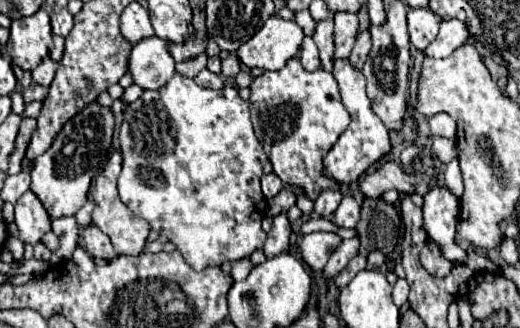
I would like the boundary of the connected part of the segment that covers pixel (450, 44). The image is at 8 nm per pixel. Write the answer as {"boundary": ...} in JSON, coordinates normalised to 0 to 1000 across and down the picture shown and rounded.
{"boundary":[[[856,61],[856,67],[848,67],[844,110],[817,152],[817,171],[860,177],[871,152],[879,152],[883,140],[890,140],[902,122],[902,110],[906,110],[906,98],[898,91],[898,73],[894,67]]]}

